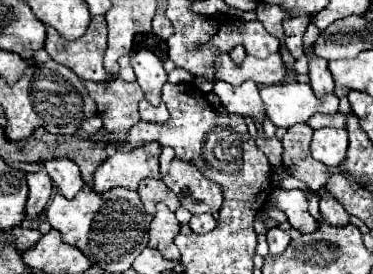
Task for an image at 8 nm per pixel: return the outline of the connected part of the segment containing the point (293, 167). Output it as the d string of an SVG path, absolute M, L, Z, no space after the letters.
M293 125L283 137L283 167L299 181L303 181L309 191L319 191L331 171L341 173L339 169L329 169L323 163L315 161L309 153L313 129L309 125Z

